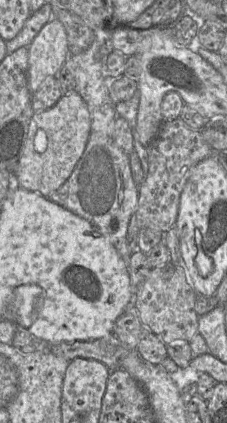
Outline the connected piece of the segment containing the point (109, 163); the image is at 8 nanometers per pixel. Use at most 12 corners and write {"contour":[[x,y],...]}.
{"contour":[[98,42],[68,57],[91,131],[48,198],[88,220],[123,259],[138,206]]}

